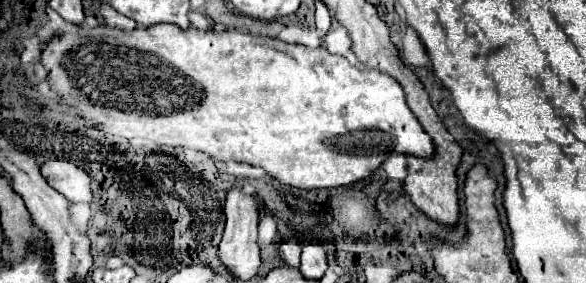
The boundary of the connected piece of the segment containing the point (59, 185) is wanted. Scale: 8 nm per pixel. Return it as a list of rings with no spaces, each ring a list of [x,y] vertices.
[[[53,160],[47,162],[41,172],[49,180],[49,184],[69,202],[91,202],[91,178],[79,166],[63,160]]]

